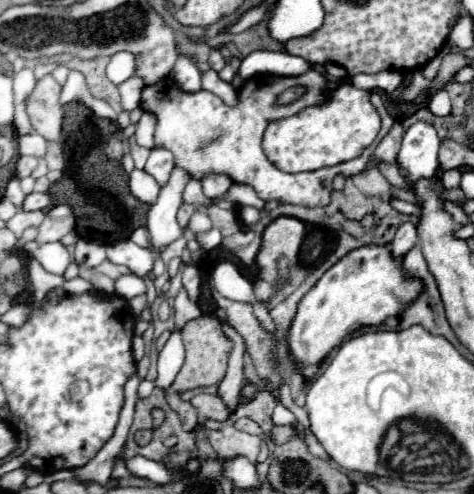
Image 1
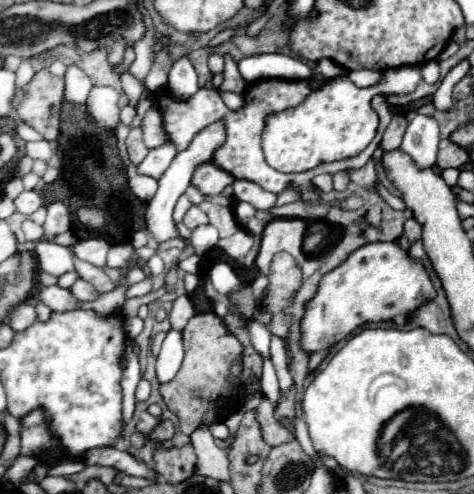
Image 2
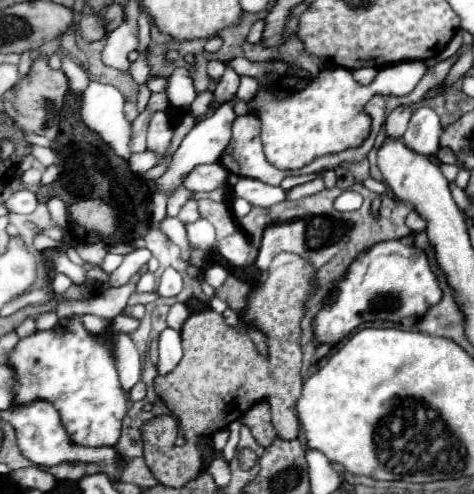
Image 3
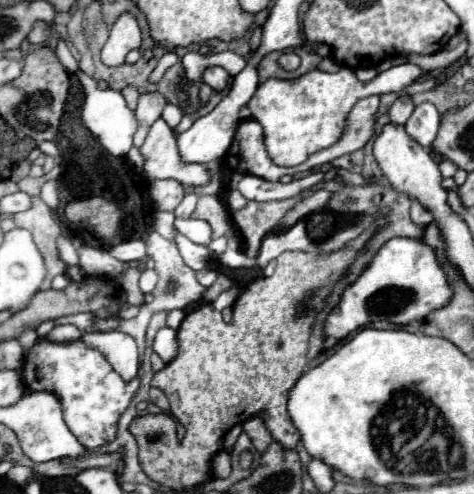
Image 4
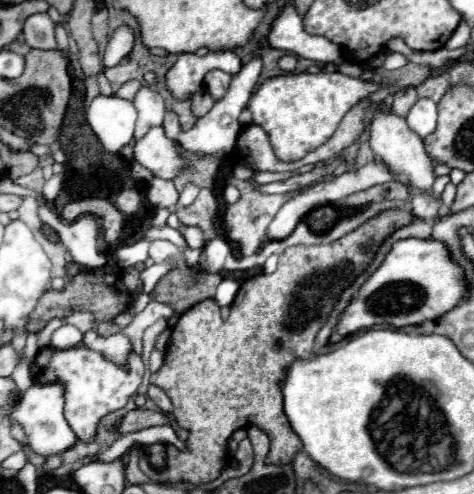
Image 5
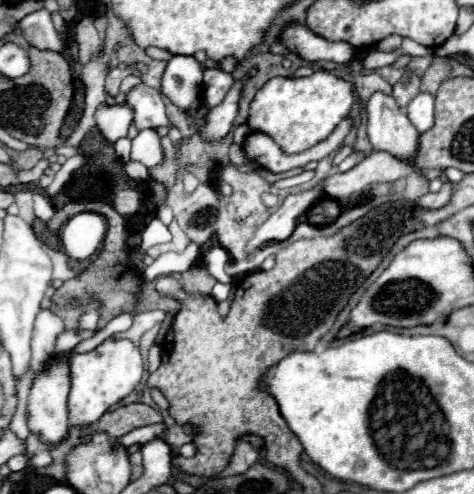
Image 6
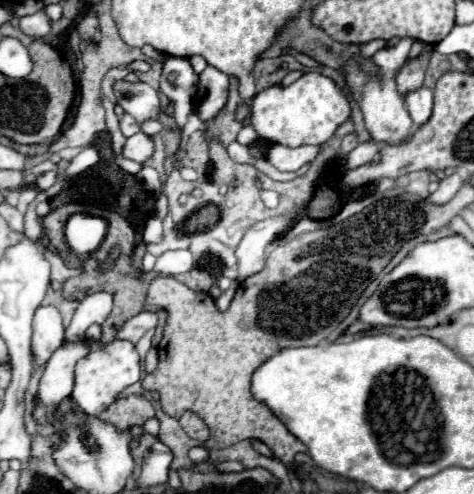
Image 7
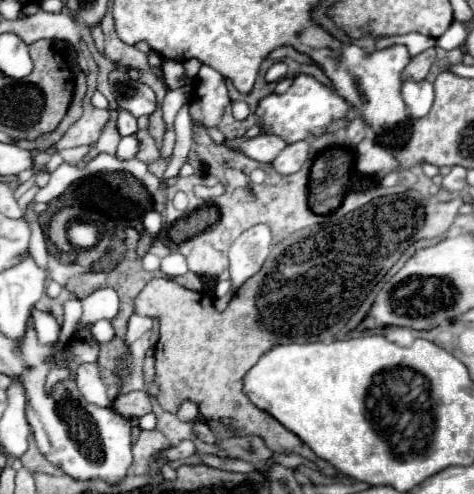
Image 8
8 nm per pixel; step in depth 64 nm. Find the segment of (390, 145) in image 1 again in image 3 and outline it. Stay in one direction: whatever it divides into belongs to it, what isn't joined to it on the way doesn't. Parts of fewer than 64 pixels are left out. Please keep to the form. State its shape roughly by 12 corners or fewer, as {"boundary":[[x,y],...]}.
{"boundary":[[396,108],[386,120],[386,138],[400,138],[412,116],[410,108]]}

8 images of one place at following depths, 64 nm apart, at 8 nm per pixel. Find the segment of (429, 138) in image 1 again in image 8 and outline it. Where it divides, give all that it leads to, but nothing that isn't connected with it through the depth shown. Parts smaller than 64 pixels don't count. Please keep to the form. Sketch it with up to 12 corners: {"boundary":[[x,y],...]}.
{"boundary":[[428,80],[402,84],[402,98],[410,118],[430,112],[434,88]]}

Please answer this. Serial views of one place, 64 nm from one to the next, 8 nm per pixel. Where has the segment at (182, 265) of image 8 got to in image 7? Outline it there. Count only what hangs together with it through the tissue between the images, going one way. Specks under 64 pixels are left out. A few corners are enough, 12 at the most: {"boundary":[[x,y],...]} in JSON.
{"boundary":[[190,250],[164,252],[156,274],[176,276],[194,268]]}

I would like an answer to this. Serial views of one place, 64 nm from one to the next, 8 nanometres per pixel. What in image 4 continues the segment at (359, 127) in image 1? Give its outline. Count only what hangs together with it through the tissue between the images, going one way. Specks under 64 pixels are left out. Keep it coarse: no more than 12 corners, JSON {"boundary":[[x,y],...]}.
{"boundary":[[404,62],[360,82],[346,66],[270,78],[248,102],[278,166],[344,136],[358,100],[400,94]]}

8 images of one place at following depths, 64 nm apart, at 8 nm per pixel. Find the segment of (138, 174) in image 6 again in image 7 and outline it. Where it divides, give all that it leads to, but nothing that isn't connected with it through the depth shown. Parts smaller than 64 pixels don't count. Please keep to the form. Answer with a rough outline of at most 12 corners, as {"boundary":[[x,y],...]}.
{"boundary":[[114,154],[113,158],[121,169],[136,175],[142,168],[132,160]]}

